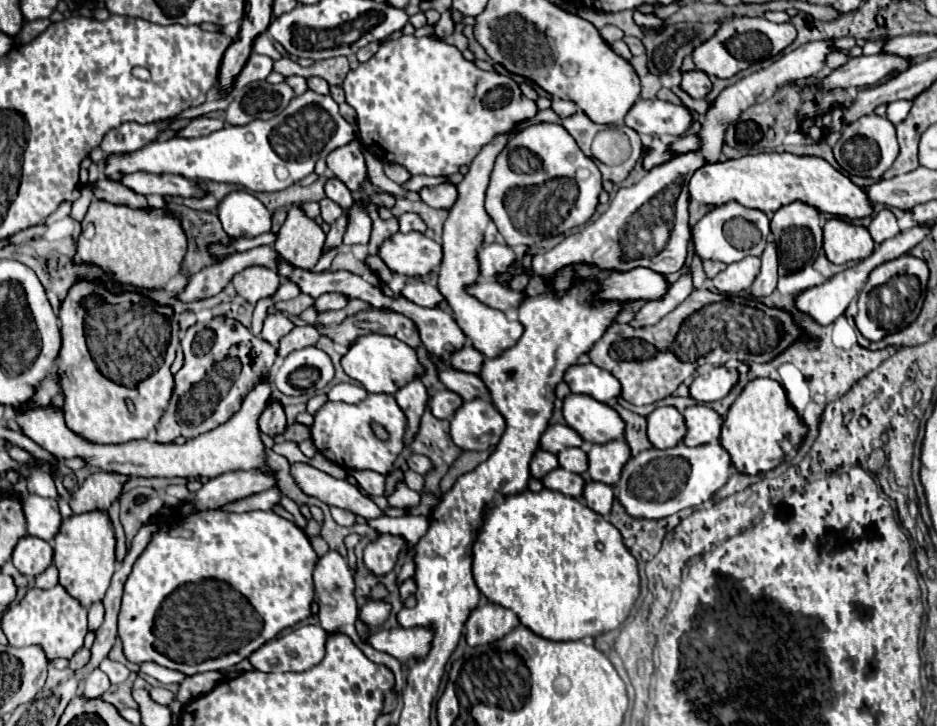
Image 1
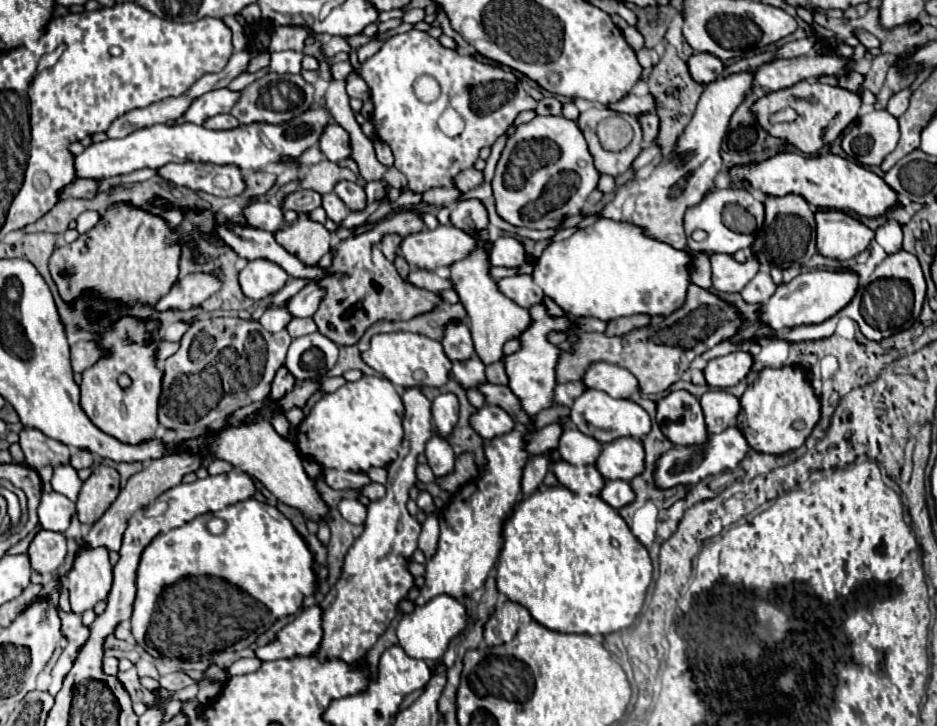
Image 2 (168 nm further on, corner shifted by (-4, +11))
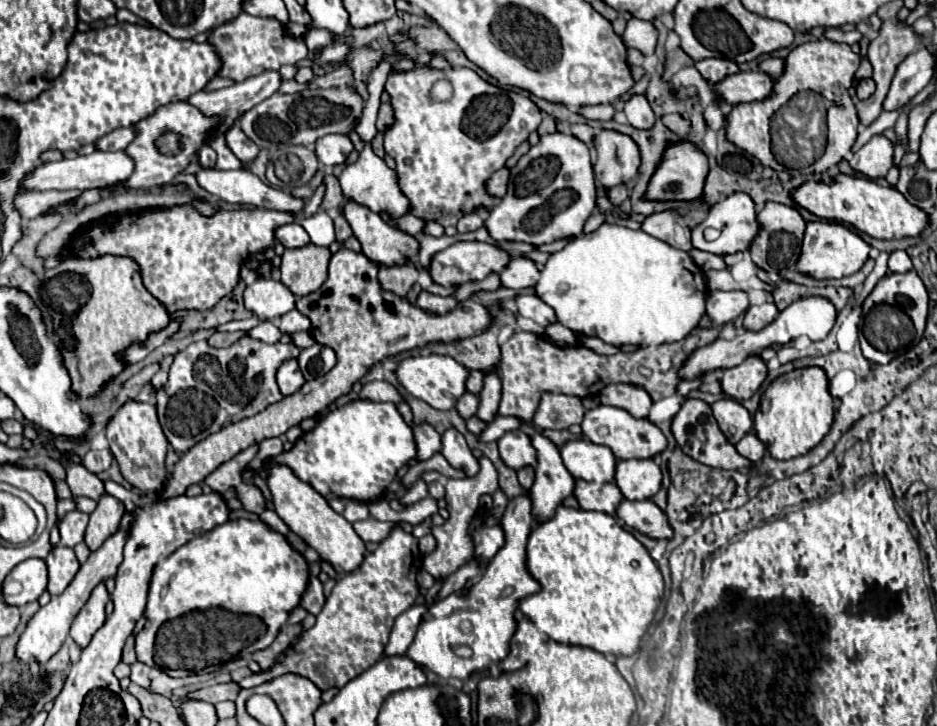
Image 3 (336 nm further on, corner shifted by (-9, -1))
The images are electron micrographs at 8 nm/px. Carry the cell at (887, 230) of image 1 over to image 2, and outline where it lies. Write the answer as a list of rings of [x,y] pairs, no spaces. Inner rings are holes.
[[[888,221],[886,225],[882,225],[876,231],[876,241],[878,241],[878,245],[884,247],[884,251],[888,255],[898,253],[902,249],[902,229],[900,229],[900,225],[896,221]]]

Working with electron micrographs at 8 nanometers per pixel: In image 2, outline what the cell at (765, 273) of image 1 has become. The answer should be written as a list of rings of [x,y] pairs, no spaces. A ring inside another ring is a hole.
[[[760,273],[742,289],[740,295],[746,303],[754,305],[754,303],[766,303],[766,299],[774,295],[774,291],[776,291],[776,285],[772,277],[768,273]]]

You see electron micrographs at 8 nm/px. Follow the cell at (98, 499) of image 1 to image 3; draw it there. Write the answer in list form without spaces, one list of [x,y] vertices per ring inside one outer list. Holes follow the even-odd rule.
[[[109,493],[101,495],[95,511],[89,515],[89,525],[85,531],[85,543],[91,551],[99,549],[103,541],[117,531],[123,511],[125,511],[125,505],[119,499],[115,499]]]

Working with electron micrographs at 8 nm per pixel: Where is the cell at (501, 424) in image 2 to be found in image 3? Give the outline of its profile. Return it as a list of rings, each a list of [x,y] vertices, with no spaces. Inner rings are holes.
[[[515,429],[515,431],[507,431],[499,441],[499,453],[501,459],[511,467],[511,469],[519,469],[525,467],[527,463],[535,465],[535,449],[531,447],[531,439],[527,433],[523,433],[523,429]]]

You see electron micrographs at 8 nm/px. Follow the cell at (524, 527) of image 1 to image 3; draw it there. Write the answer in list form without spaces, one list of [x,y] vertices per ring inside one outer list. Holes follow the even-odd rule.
[[[559,505],[555,515],[547,521],[541,521],[537,523],[537,527],[529,533],[529,539],[527,539],[527,571],[531,573],[531,577],[541,585],[541,591],[529,595],[529,597],[523,597],[519,601],[519,611],[523,615],[527,615],[539,631],[543,631],[549,639],[557,641],[557,643],[565,643],[565,645],[583,645],[583,647],[589,647],[589,649],[595,649],[603,655],[633,655],[639,647],[639,641],[643,637],[643,633],[647,631],[653,615],[655,615],[655,609],[663,597],[663,589],[665,589],[665,583],[663,583],[663,577],[661,577],[661,571],[657,567],[657,563],[651,559],[651,555],[647,553],[647,549],[629,533],[625,531],[621,525],[617,525],[617,519],[609,513],[603,513],[603,511],[583,511],[583,509],[573,509],[573,507],[563,507]]]

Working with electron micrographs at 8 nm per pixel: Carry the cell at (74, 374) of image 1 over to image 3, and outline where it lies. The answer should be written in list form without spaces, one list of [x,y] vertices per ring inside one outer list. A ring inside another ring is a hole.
[[[125,401],[107,423],[107,441],[111,447],[111,453],[115,455],[123,477],[137,489],[143,489],[147,495],[151,491],[159,491],[163,487],[163,475],[167,475],[165,469],[165,453],[167,453],[167,439],[163,435],[163,429],[157,419],[157,409],[151,403],[139,403],[139,401]]]

